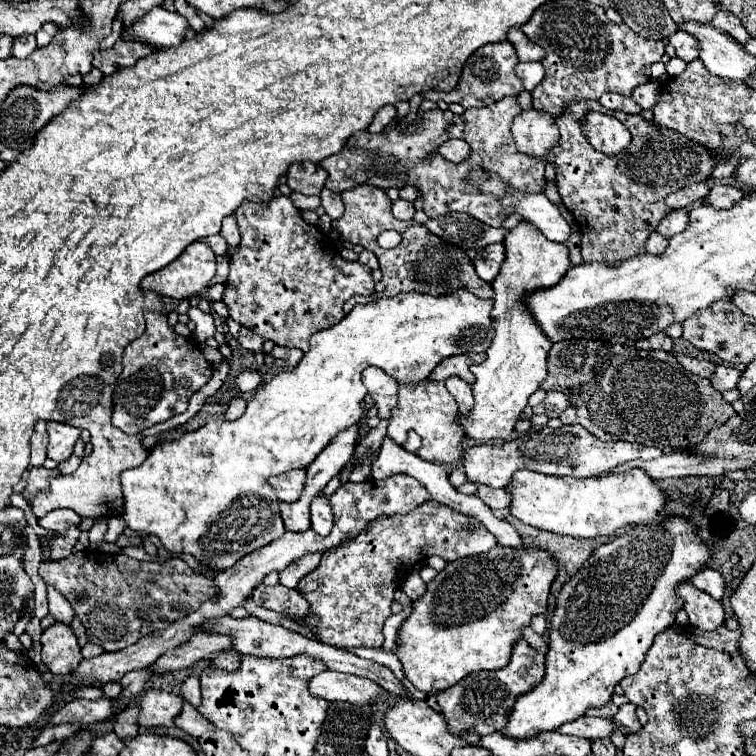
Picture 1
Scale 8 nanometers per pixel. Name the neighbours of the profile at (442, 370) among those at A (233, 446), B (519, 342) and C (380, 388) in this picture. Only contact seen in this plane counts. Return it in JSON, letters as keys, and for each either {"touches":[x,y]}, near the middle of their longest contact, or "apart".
{"A":{"touches":[452,355]},"B":{"touches":[476,364]},"C":"apart"}

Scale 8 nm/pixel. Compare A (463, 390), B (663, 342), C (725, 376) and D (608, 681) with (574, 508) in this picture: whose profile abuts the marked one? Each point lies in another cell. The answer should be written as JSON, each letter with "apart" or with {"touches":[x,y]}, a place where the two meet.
{"A":"apart","B":"apart","C":"apart","D":{"touches":[633,526]}}

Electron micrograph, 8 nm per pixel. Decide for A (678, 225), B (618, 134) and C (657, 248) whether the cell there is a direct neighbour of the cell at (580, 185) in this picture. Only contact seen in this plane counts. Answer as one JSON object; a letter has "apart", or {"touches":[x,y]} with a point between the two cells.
{"A":{"touches":[662,219]},"B":{"touches":[591,144]},"C":{"touches":[646,240]}}

